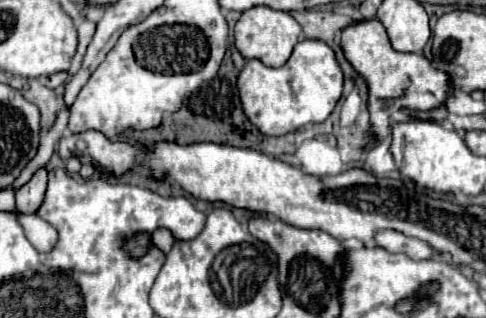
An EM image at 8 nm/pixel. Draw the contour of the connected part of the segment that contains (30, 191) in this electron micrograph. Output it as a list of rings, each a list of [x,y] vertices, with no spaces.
[[[37,169],[23,187],[17,189],[17,211],[19,213],[35,213],[43,203],[47,187],[47,169]]]

